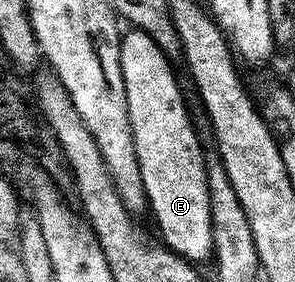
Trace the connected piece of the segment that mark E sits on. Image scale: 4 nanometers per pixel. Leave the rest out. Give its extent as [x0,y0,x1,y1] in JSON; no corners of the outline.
[120,29,213,265]

